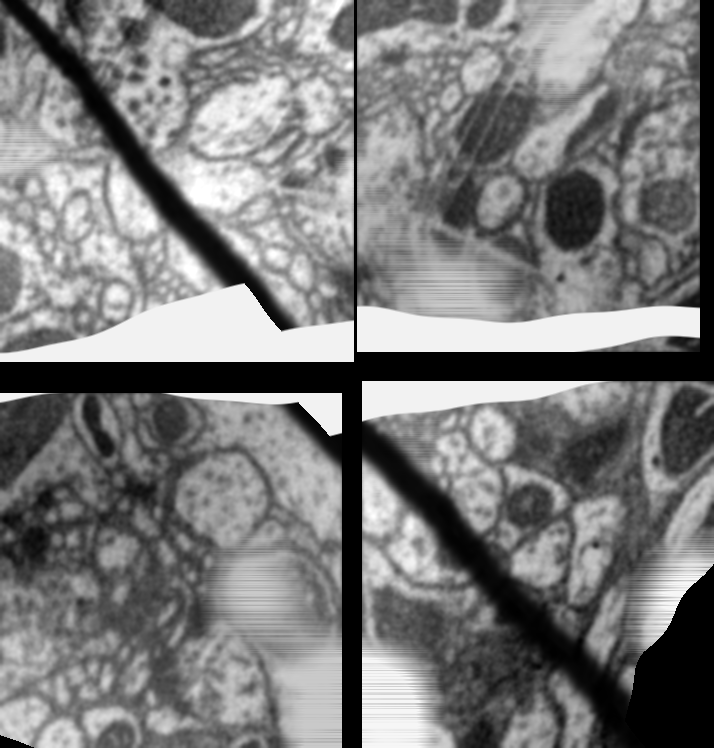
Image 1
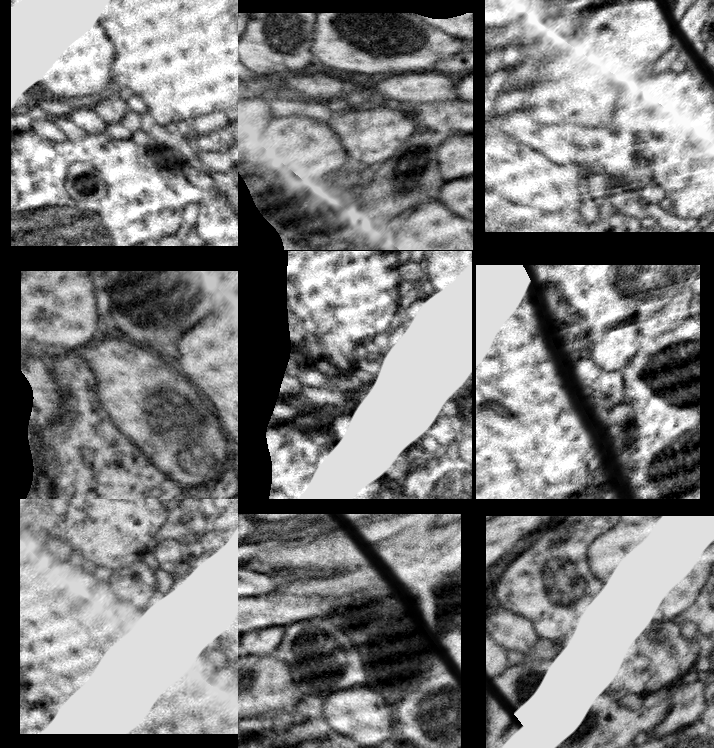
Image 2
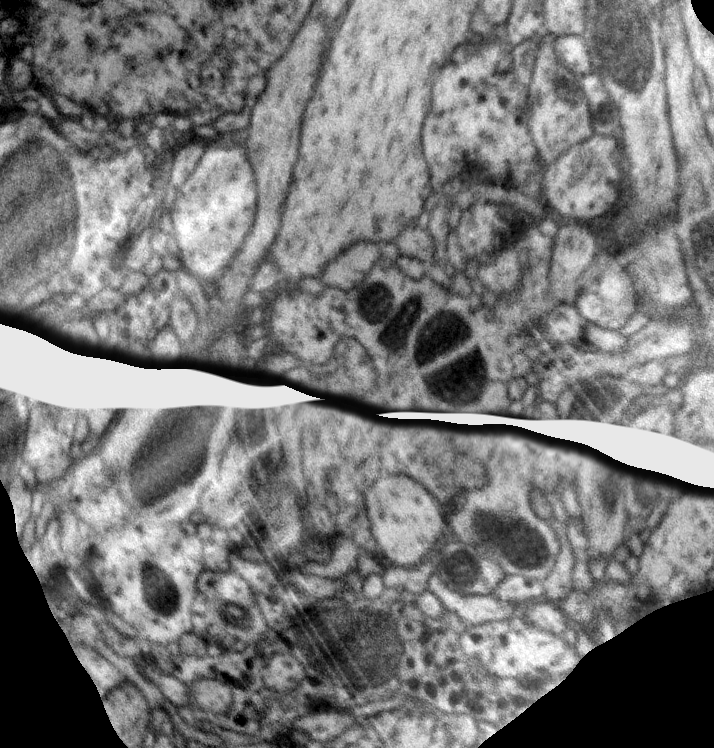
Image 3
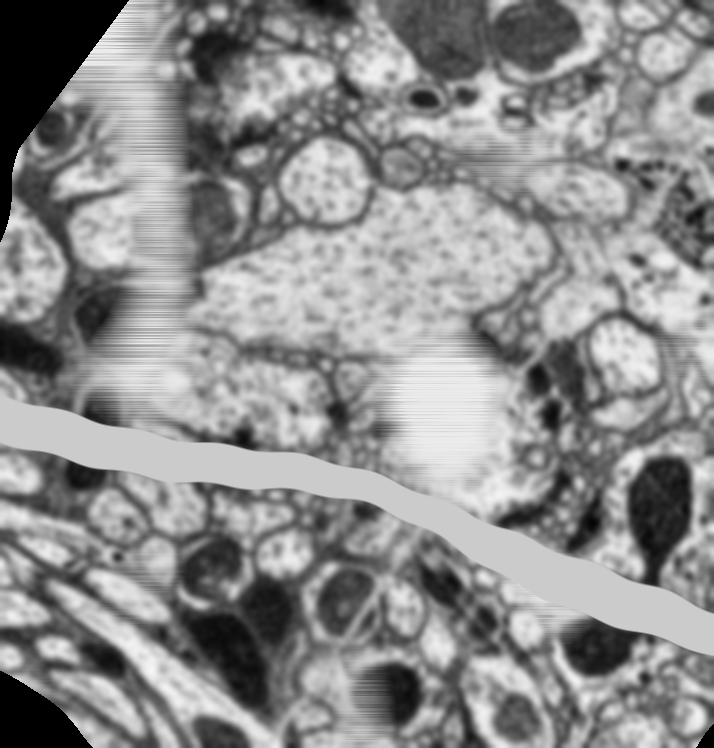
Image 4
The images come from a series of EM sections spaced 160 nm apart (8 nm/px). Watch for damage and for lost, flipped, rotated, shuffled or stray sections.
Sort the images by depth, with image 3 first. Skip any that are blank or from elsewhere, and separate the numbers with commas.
3, 2, 4, 1

